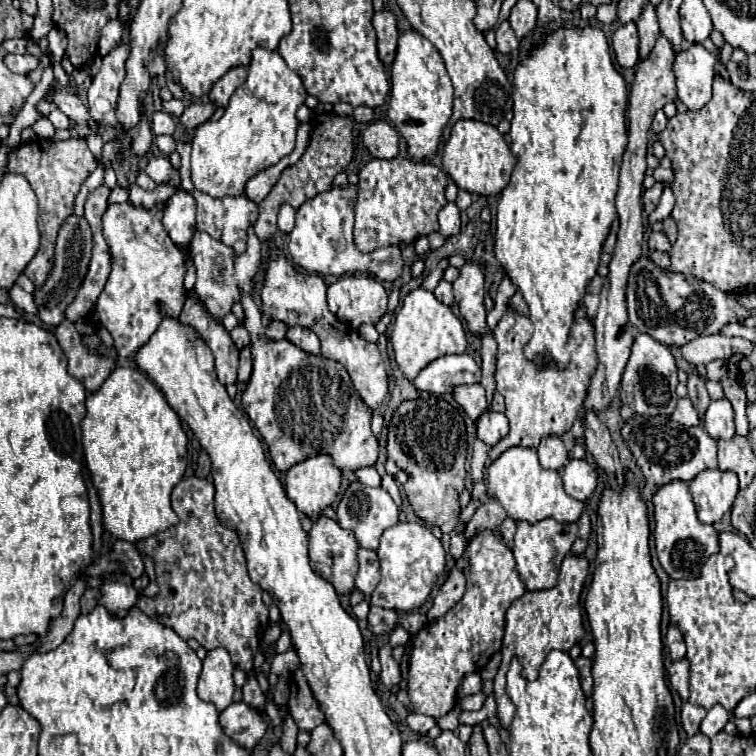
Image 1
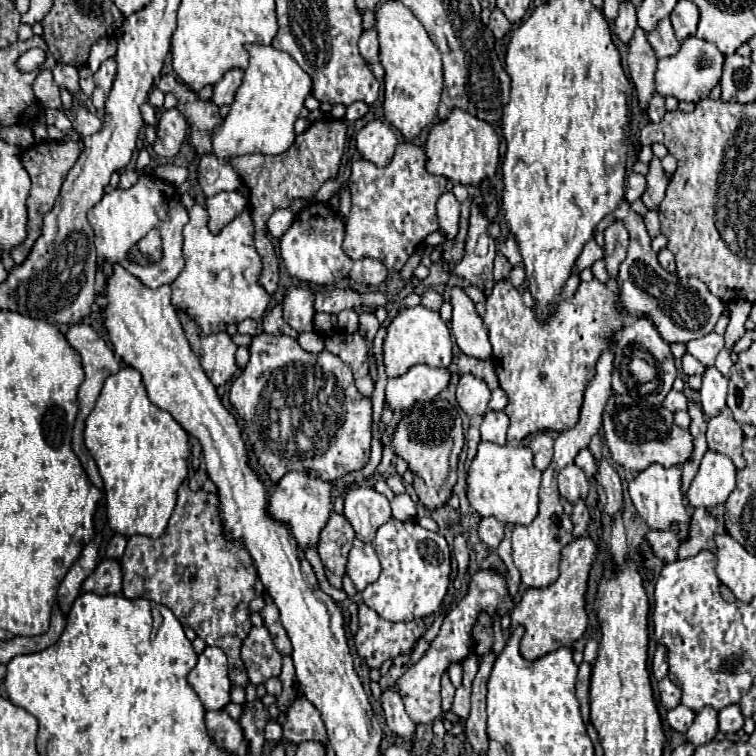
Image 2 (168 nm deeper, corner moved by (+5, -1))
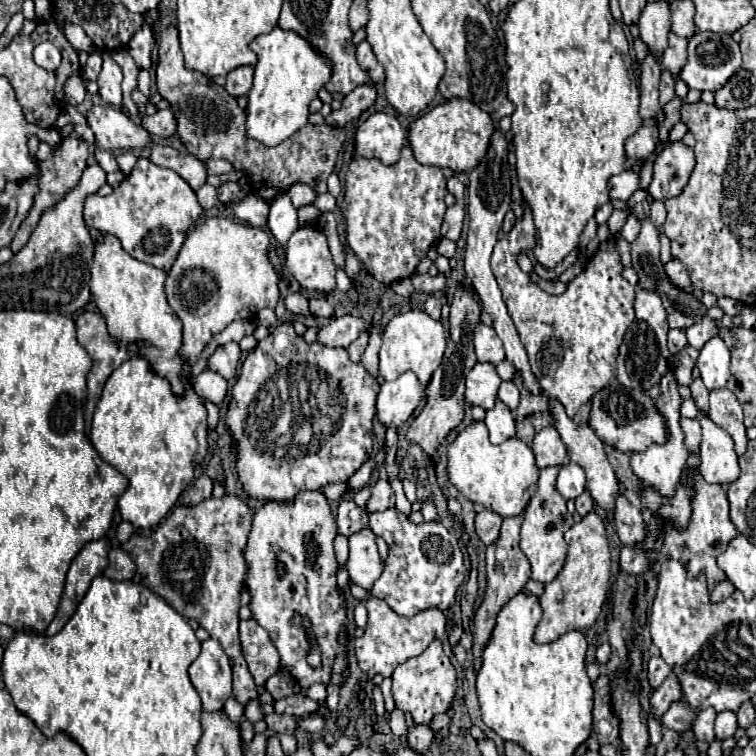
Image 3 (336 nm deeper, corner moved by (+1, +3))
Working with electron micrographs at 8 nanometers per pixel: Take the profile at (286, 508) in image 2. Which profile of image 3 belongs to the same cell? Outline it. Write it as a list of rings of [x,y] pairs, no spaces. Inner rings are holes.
[[[305,490],[289,504],[271,500],[257,510],[245,548],[245,560],[251,568],[245,584],[251,592],[249,608],[253,618],[269,632],[281,654],[281,666],[289,670],[301,686],[317,682],[329,684],[333,658],[337,654],[347,654],[347,648],[337,642],[339,632],[347,630],[347,616],[345,598],[335,582],[335,536],[337,522],[323,490]],[[277,560],[283,560],[287,568],[285,578],[277,578]],[[301,616],[309,616],[313,622],[313,632],[317,634],[323,656],[321,670],[313,670],[305,660],[309,654],[309,640],[305,638],[305,630],[301,630]]]

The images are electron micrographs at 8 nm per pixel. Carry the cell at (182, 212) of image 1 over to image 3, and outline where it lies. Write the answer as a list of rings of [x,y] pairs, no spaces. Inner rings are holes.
[[[203,184],[197,192],[197,200],[203,208],[213,208],[217,204],[217,190],[215,186],[209,186],[209,184]]]

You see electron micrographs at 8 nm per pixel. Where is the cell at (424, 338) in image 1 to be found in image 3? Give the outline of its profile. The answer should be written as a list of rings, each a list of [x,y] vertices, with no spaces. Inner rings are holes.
[[[411,308],[403,314],[397,314],[383,332],[381,350],[379,350],[379,374],[385,380],[401,376],[405,370],[413,370],[421,384],[429,384],[431,374],[439,368],[447,348],[447,334],[439,320],[433,320],[425,310]]]

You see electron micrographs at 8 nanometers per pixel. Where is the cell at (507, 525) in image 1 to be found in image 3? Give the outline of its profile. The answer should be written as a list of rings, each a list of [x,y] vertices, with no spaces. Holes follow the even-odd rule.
[[[481,510],[475,516],[475,526],[477,526],[477,536],[479,540],[489,546],[493,542],[497,542],[499,532],[501,532],[501,516],[491,512],[491,510]]]

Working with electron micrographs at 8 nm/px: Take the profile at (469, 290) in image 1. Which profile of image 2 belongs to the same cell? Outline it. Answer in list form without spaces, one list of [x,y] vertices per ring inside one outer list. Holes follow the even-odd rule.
[[[459,286],[451,288],[451,304],[453,304],[451,332],[461,352],[479,360],[489,360],[491,358],[489,332],[485,322],[475,312],[475,304]]]

